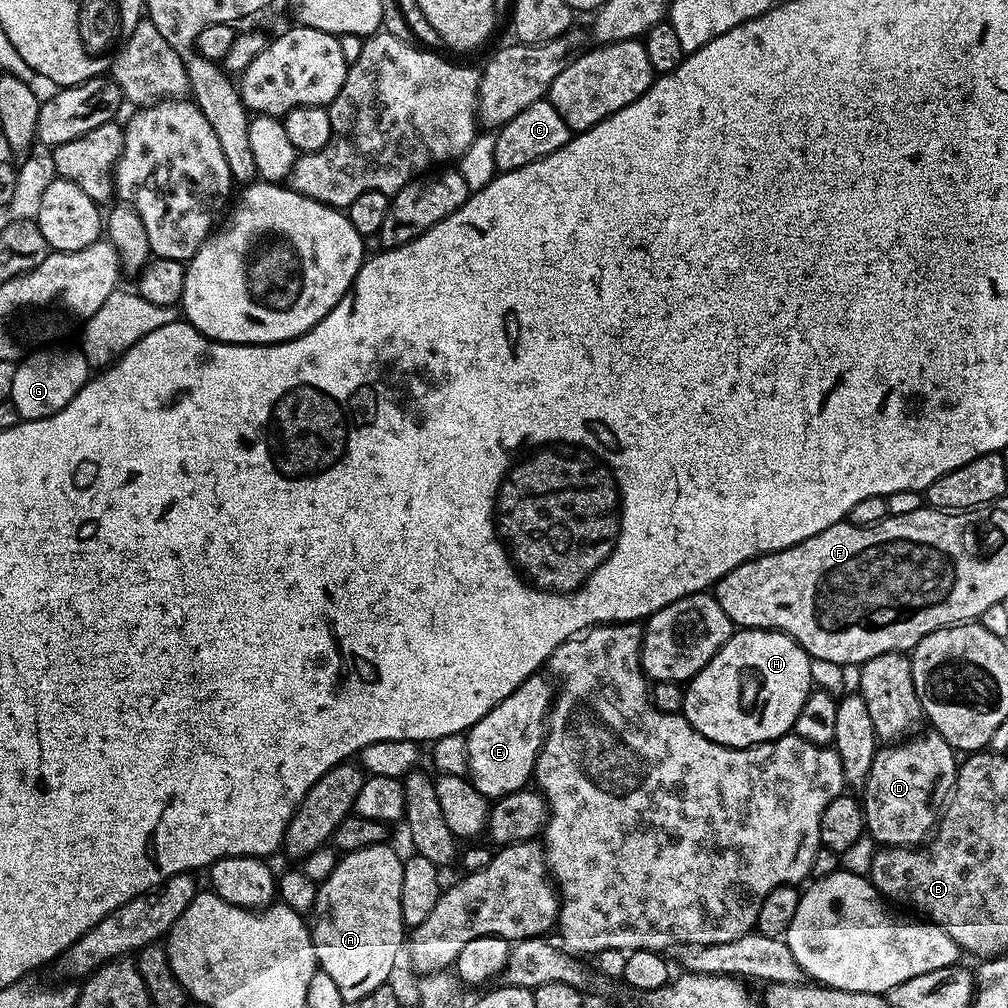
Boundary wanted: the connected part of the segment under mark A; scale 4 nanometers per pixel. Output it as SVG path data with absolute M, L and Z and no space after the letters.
M387 843L375 844L341 855L336 869L325 878L324 884L322 880L316 893L316 907L310 916L312 945L316 947L316 963L319 971L334 978L338 994L346 1002L366 998L370 990L378 990L378 986L393 979L392 967L396 964L396 956L398 960L401 955L406 939L406 925L400 906L404 860L394 849L388 847Z

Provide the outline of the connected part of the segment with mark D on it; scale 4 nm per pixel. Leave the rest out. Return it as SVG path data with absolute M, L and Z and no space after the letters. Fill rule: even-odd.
M935 730L921 731L911 738L889 743L877 751L874 762L870 766L870 774L862 789L864 806L864 823L867 835L873 836L880 846L920 846L933 835L934 829L942 815L941 809L936 809L936 800L932 796L947 798L952 794L956 784L956 769L958 767L957 749L946 742Z

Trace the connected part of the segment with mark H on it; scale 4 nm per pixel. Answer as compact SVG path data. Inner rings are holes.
M742 628L733 631L732 637L714 654L714 658L698 675L687 681L684 688L682 714L706 738L728 748L750 748L777 740L792 732L798 718L798 710L814 691L810 666L812 660L807 652L785 632L766 628Z

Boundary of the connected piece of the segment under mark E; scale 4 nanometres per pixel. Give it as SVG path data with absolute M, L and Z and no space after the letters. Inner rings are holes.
M537 674L524 680L494 710L490 710L466 735L467 779L486 798L499 798L518 792L533 779L536 756L546 731L552 688Z

